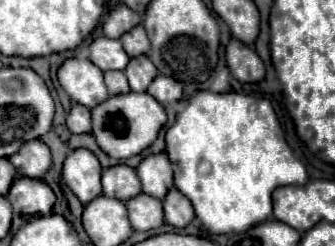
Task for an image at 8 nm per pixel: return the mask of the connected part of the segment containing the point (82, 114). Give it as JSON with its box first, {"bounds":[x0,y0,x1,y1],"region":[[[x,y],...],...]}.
{"bounds":[67,103,91,133],"region":[[[73,103],[67,115],[67,127],[71,133],[91,133],[91,111],[85,105]]]}

